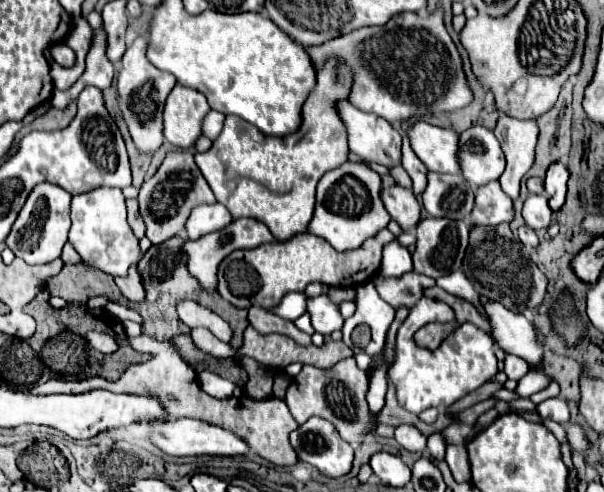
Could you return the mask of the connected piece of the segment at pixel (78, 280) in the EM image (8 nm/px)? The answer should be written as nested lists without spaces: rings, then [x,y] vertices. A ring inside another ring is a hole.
[[[79,263],[77,267],[63,267],[59,275],[53,275],[45,283],[49,295],[63,297],[67,303],[85,305],[91,297],[107,297],[107,299],[125,299],[111,275],[103,271]]]

